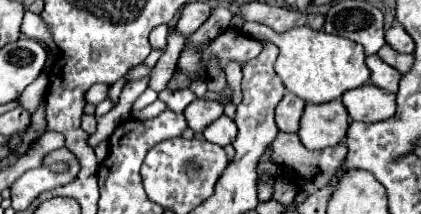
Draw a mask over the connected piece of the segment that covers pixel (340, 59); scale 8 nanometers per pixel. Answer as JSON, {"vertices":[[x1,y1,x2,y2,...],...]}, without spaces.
{"vertices":[[245,22,242,32,258,40,267,40,280,48,278,60,274,64,276,74,284,82,286,90,300,96,306,102,330,102,340,98,346,90,364,86,370,80,370,70,364,64,364,48,348,38,316,32,308,26,292,28,288,32,274,32,271,28,256,22]]}

